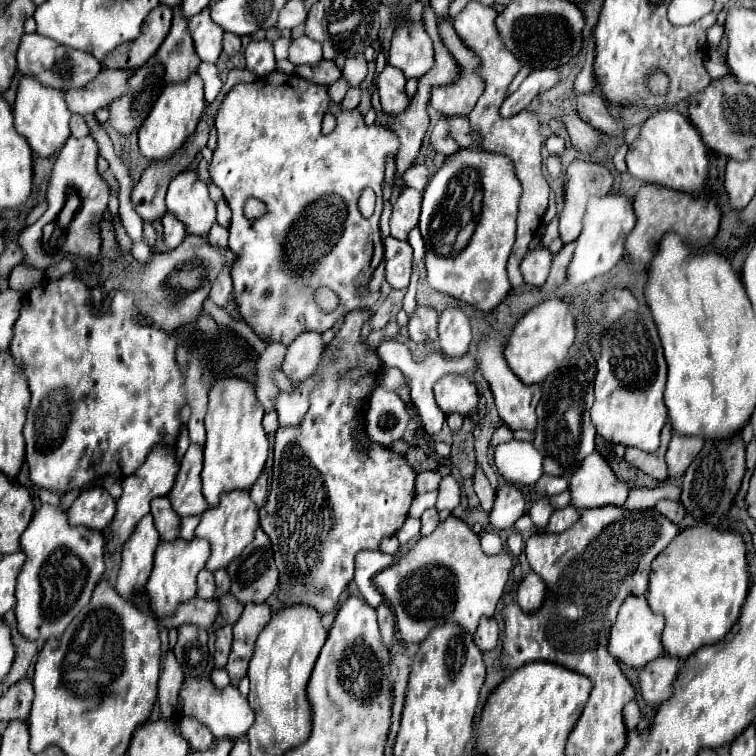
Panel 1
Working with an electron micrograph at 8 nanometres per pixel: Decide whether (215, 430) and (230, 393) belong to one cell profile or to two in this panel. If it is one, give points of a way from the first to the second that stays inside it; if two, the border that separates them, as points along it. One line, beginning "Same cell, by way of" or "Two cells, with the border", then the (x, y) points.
Same cell, by way of (232, 416)

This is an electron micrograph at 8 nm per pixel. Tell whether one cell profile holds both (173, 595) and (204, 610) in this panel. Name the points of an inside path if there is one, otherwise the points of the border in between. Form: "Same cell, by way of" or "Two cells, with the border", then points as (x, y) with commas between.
Two cells, with the border (158, 621), (161, 618), (171, 617), (182, 603), (191, 601), (197, 596)

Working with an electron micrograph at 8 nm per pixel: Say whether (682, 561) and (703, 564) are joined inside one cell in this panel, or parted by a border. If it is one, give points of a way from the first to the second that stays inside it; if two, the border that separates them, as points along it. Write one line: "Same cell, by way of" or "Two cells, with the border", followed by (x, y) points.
Same cell, by way of (693, 558)

